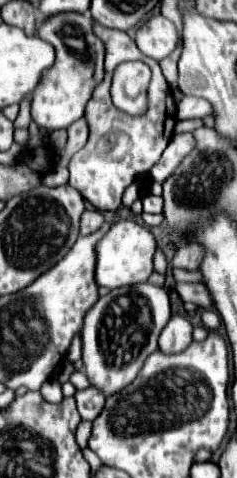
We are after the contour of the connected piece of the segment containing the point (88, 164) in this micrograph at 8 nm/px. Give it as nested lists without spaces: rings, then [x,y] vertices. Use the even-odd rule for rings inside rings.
[[[93,25],[93,33],[103,41],[105,45],[105,79],[95,89],[95,95],[91,97],[91,103],[87,103],[85,119],[89,123],[89,141],[87,145],[73,155],[69,163],[71,179],[69,183],[97,209],[97,211],[117,211],[121,207],[121,197],[125,189],[143,173],[149,173],[149,169],[161,159],[161,153],[165,151],[167,143],[173,137],[175,127],[175,101],[171,95],[171,89],[167,87],[167,81],[163,79],[163,73],[159,69],[159,63],[151,57],[145,57],[135,41],[115,29]],[[123,61],[143,61],[151,67],[153,79],[149,85],[149,111],[143,117],[131,117],[123,111],[119,111],[111,103],[109,87],[113,71]]]

